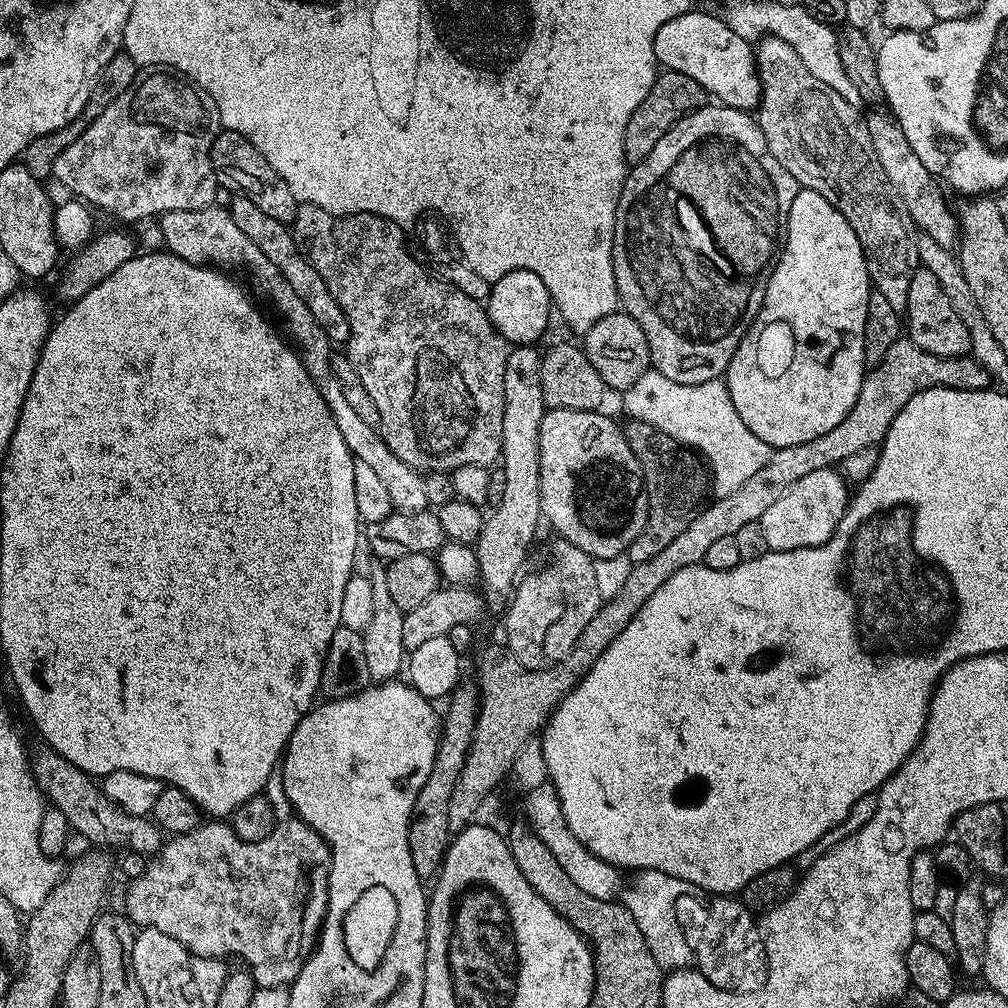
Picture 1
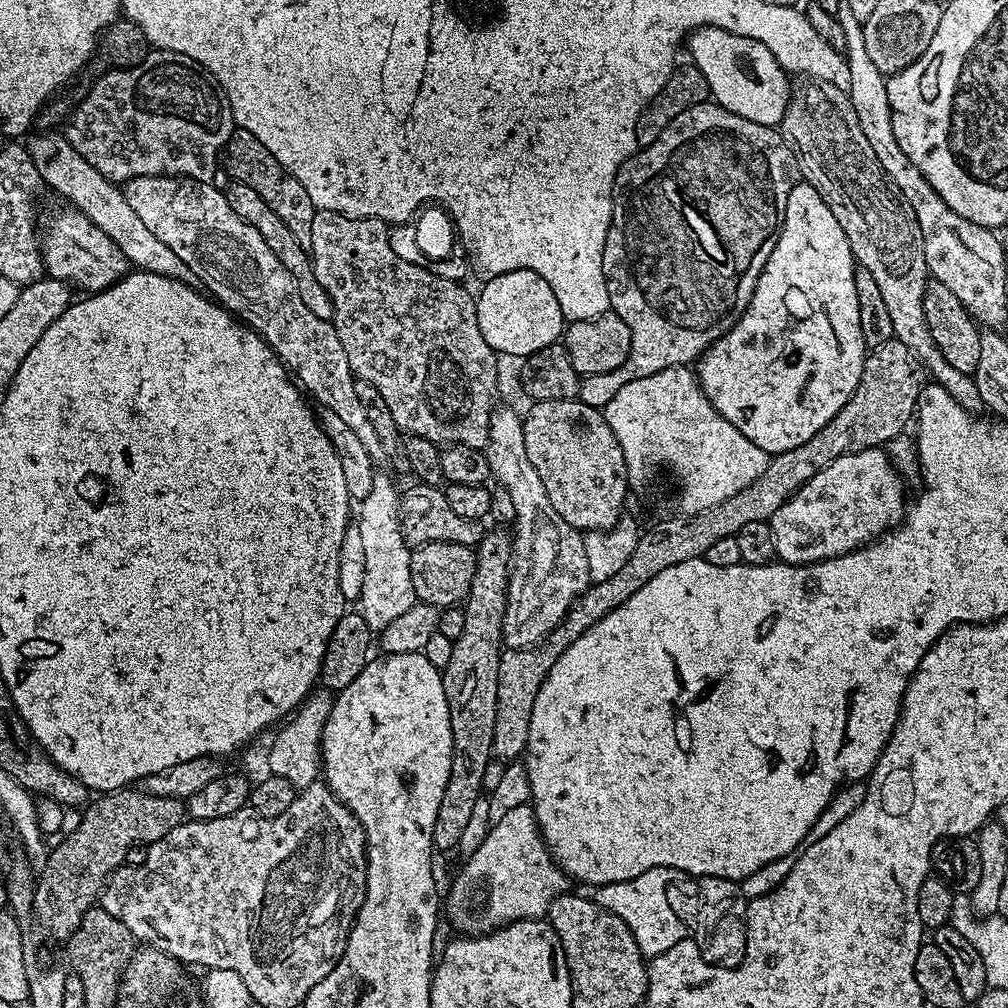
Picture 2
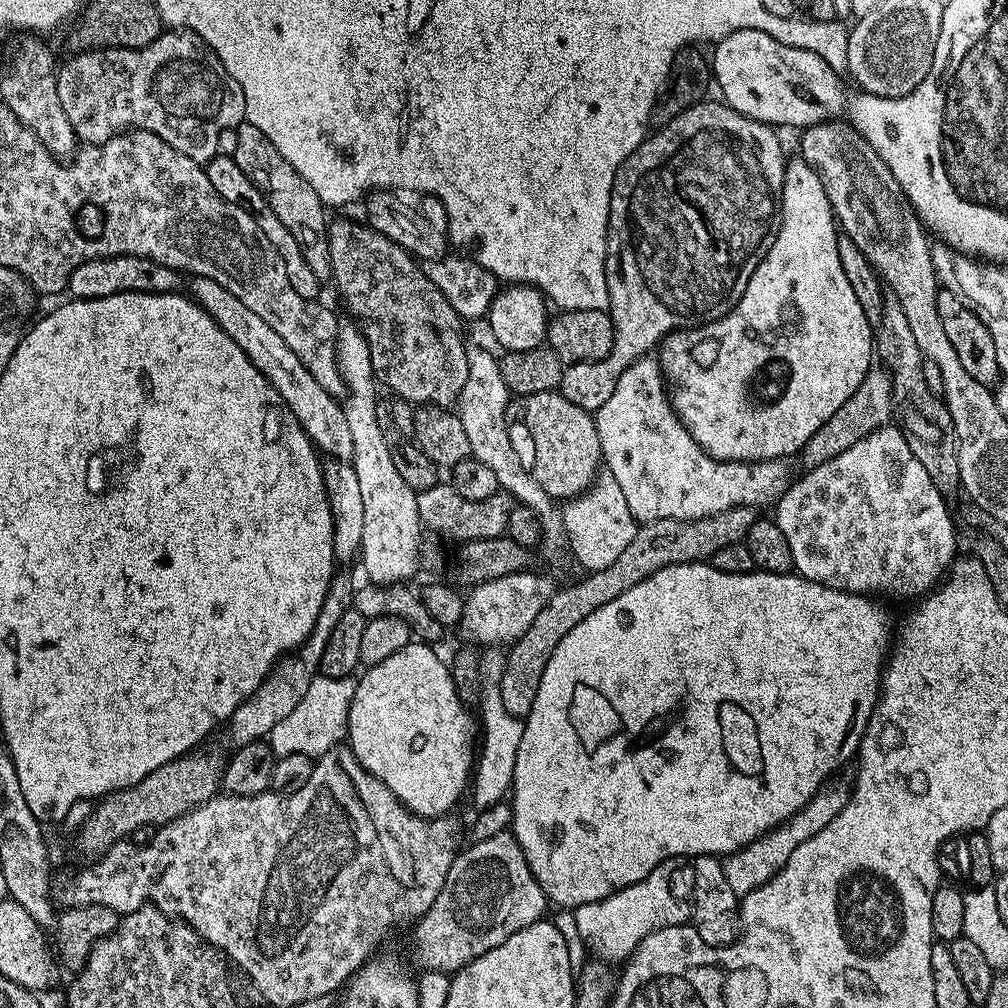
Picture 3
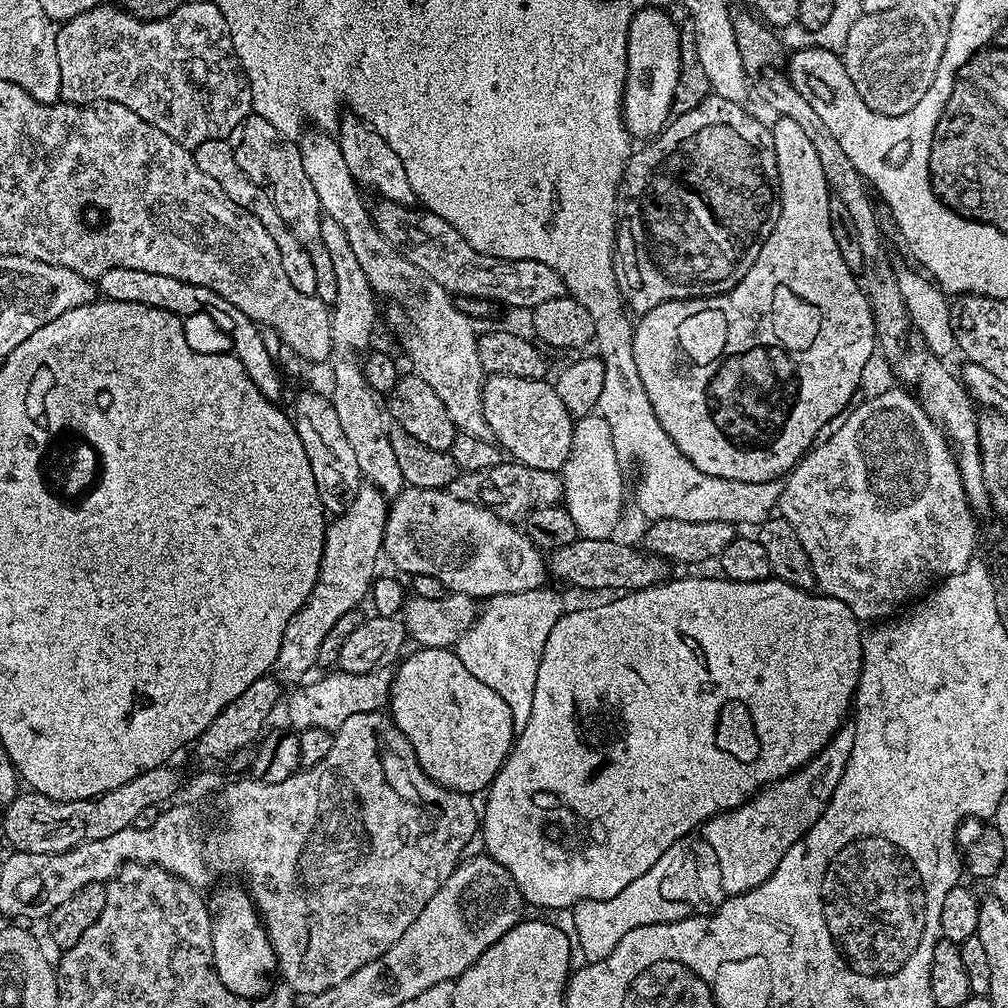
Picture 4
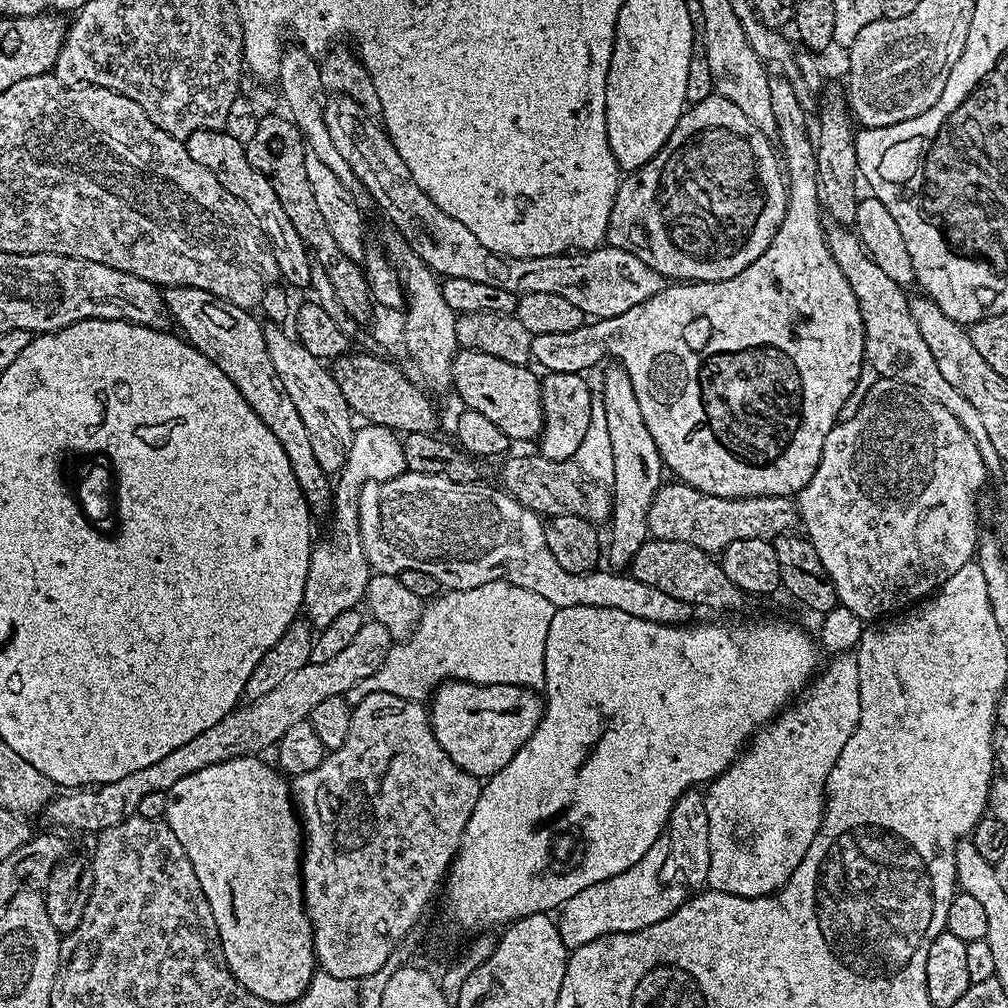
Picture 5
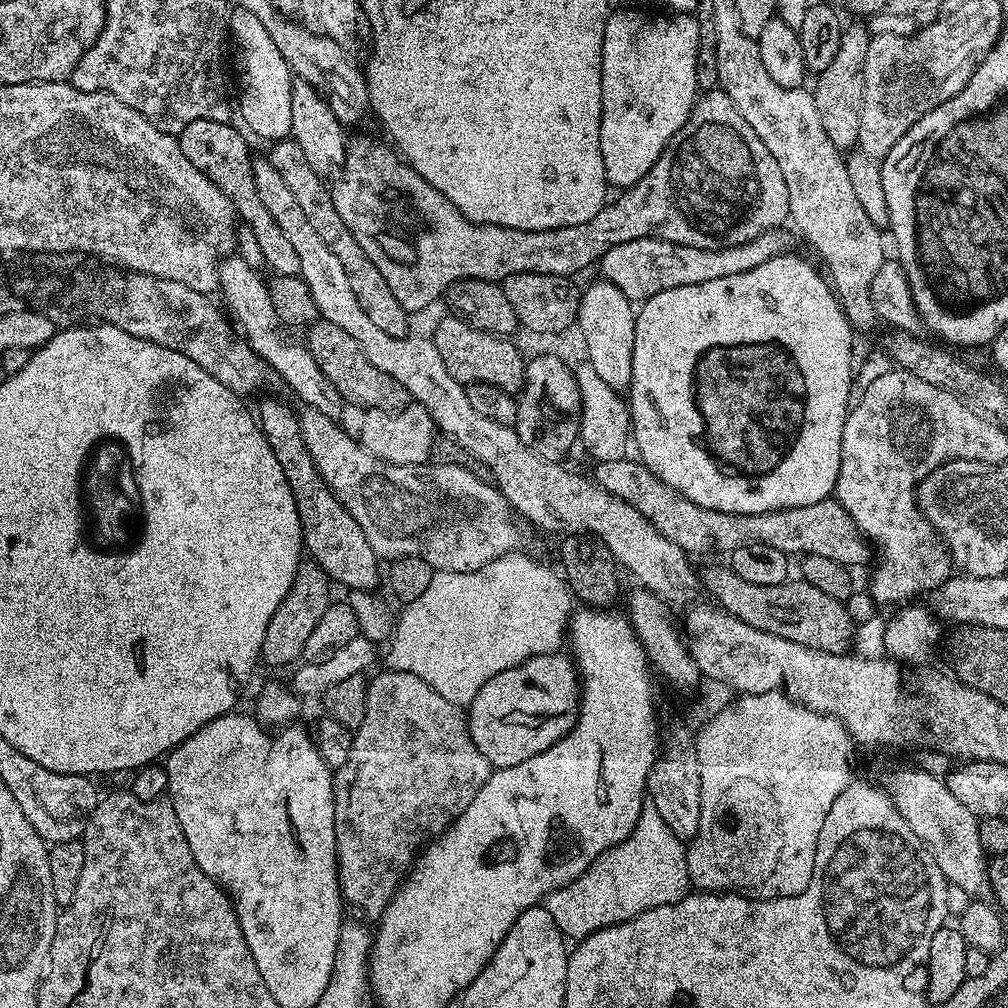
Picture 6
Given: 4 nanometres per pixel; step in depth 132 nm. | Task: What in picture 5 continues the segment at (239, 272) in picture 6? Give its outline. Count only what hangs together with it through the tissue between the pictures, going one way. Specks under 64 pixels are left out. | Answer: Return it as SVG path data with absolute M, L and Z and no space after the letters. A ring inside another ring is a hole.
M269 323L264 330L266 350L270 350L270 359L274 361L274 370L278 370L278 379L286 394L294 401L298 415L310 434L310 446L314 446L314 458L318 466L329 474L339 474L344 469L346 454L350 454L350 442L354 431L354 413L352 407L342 398L338 382L334 382L329 365L314 358L310 350L301 346L299 340L284 333L281 325Z

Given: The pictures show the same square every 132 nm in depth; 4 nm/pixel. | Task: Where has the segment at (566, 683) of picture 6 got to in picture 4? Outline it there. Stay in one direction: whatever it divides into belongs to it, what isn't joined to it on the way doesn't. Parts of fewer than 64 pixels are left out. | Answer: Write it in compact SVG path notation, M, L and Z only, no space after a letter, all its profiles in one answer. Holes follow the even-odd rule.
M417 647L415 651L399 661L392 678L390 715L396 729L410 742L421 770L443 788L483 793L518 735L510 706L486 682L478 682L452 648Z

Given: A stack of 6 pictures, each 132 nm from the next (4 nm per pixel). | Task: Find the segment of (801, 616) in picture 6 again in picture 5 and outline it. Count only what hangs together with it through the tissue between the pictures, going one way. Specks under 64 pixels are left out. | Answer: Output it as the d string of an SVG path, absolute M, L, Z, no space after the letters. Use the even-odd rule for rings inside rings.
M649 538L634 554L630 565L630 574L638 578L638 582L646 582L646 586L654 586L670 598L678 598L682 602L700 608L713 608L716 612L736 612L746 601L745 592L722 570L722 566L709 553L698 550L698 546L690 546L690 542L670 542Z

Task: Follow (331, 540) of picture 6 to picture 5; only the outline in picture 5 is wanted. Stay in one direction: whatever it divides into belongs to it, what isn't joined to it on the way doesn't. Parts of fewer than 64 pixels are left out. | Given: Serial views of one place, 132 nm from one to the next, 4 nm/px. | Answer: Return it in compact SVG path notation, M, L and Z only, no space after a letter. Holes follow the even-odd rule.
M168 286L163 289L163 293L168 315L177 324L175 327L182 333L183 339L206 354L206 358L210 358L210 362L214 362L214 366L218 366L218 370L222 370L222 374L226 374L226 378L230 378L230 382L238 386L238 394L246 398L250 410L254 410L254 414L258 414L258 418L266 422L270 434L278 438L286 458L290 458L294 478L298 478L298 486L309 509L316 514L327 513L334 495L334 484L329 473L318 466L318 461L314 458L314 446L310 446L310 434L302 417L298 415L290 394L286 394L286 389L282 387L278 370L274 370L270 350L266 350L265 325L259 324L249 309L234 306L206 290L190 286Z

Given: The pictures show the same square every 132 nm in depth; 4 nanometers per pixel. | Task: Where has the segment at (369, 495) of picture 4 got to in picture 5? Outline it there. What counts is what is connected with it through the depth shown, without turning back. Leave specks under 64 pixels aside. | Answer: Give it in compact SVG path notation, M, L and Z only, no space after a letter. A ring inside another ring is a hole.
M365 423L360 427L352 433L350 454L346 454L344 469L340 471L334 484L334 495L330 501L332 529L325 540L317 539L312 545L302 612L307 623L316 630L330 626L330 622L334 622L338 614L346 614L346 610L357 607L364 598L370 569L368 559L364 556L358 522L356 499L360 497L360 491L366 484L387 485L390 478L400 476L406 471L404 445L397 433L377 424Z

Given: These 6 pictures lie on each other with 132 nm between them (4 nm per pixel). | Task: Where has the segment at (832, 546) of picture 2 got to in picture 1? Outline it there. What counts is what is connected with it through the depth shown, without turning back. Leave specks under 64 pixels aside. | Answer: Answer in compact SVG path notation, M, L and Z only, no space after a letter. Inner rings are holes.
M835 467L814 470L806 478L798 478L766 514L762 514L759 523L767 547L774 552L785 552L795 548L813 548L824 544L832 537L832 531L838 526L845 508L850 503L850 488L844 485Z

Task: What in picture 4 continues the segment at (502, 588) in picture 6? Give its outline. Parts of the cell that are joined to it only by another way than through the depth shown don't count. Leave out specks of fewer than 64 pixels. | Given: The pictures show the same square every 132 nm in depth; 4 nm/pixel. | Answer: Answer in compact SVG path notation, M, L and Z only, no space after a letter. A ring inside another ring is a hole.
M534 591L487 597L485 604L488 605L479 609L476 621L454 645L458 658L462 658L462 666L466 666L478 682L486 682L486 686L510 706L517 730L530 722L530 706L534 706L534 682L538 682L542 650L546 650L546 638L550 638L554 622L558 622L566 611L562 597L540 595L544 594ZM379 668L377 672L366 674L332 671L329 676L324 676L321 680L314 681L313 684L305 683L293 691L297 692L288 700L288 720L293 724L289 724L293 729L335 730L342 726L342 722L346 722L346 718L350 718L350 714L375 712L389 703L393 673L388 668Z

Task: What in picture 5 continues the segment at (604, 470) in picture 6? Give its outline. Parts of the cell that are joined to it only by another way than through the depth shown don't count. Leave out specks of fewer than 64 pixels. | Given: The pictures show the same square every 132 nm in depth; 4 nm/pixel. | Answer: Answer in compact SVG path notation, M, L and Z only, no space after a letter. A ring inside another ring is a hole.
M539 454L533 456L509 455L500 468L500 480L503 491L512 496L522 506L526 506L537 514L551 518L557 513L574 514L578 518L586 518L594 525L612 519L612 497L603 483L591 480L576 465L575 459L551 460ZM661 483L648 510L648 531L654 540L690 542L690 546L698 546L698 550L719 554L730 542L742 542L742 538L773 541L776 536L791 533L800 524L800 513L790 496L718 498L689 484L668 483Z

